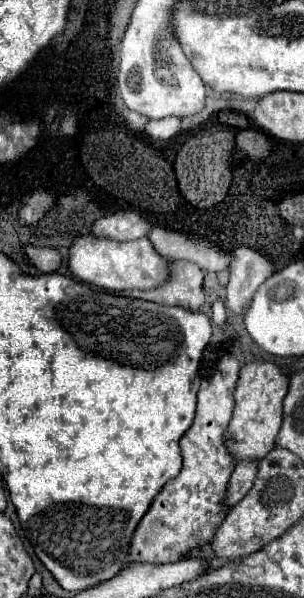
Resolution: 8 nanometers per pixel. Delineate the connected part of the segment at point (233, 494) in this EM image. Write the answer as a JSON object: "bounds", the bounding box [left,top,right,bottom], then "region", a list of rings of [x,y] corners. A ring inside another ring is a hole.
{"bounds":[223,462,257,508],"region":[[[257,462],[249,464],[247,466],[235,466],[235,472],[231,474],[229,478],[229,484],[227,484],[227,492],[225,492],[225,500],[223,504],[229,508],[233,508],[253,486],[253,480],[255,480],[255,474],[257,474]]]}

